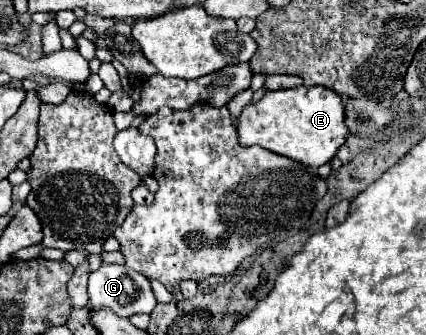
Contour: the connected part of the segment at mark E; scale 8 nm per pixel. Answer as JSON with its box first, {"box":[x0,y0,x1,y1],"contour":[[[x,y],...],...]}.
{"box":[237,85,349,167],"contour":[[[305,85],[269,91],[263,95],[261,101],[249,103],[239,117],[237,129],[241,145],[261,145],[273,153],[295,159],[307,167],[321,167],[329,163],[349,135],[343,99],[331,89]]]}

